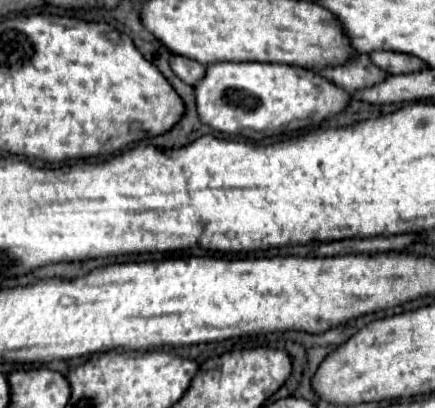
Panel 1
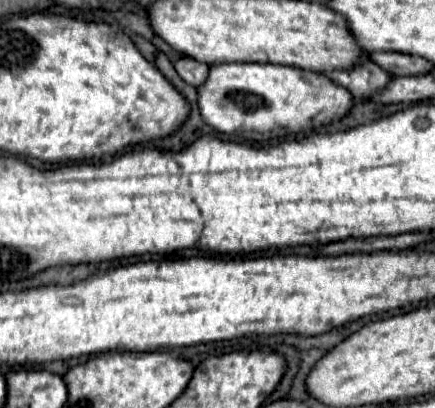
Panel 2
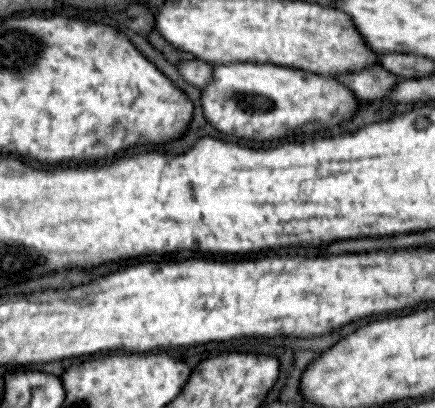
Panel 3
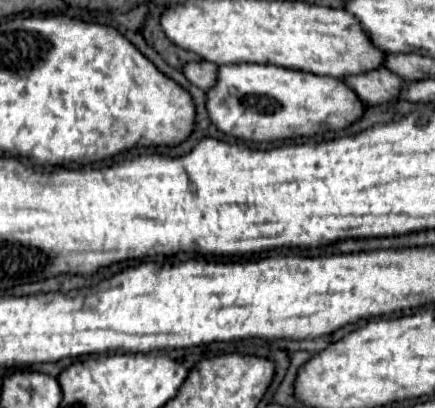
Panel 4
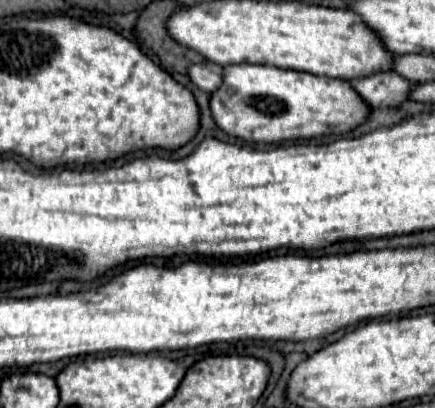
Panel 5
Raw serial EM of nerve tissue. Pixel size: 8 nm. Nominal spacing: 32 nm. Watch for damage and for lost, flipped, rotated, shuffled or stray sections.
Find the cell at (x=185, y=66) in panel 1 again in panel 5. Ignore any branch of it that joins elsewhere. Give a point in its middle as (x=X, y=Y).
(x=207, y=76)

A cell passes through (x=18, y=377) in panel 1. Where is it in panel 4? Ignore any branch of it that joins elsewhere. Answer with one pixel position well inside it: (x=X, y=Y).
(x=28, y=401)

